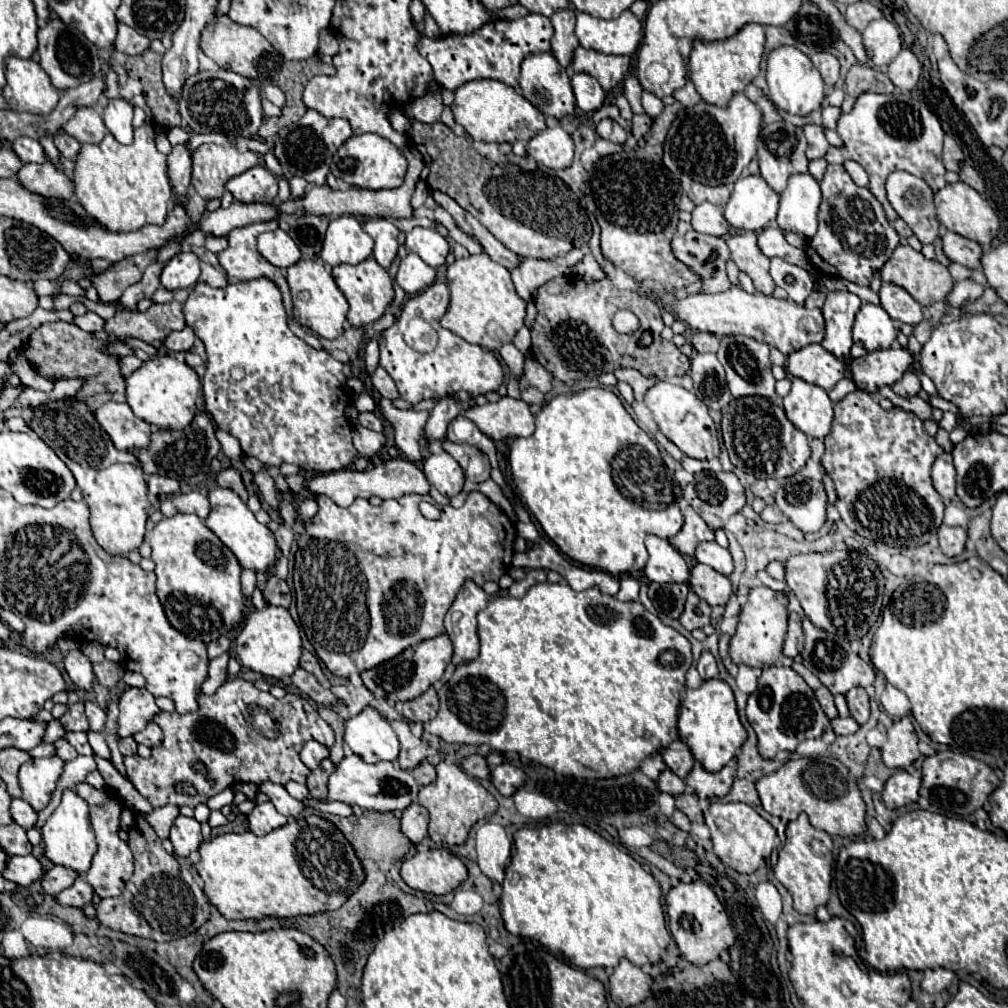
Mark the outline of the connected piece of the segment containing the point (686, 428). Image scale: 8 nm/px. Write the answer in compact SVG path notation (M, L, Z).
M658 381L654 387L648 389L646 393L646 405L652 411L652 417L658 425L658 429L688 457L694 459L714 459L718 457L720 443L718 443L718 433L712 417L708 415L708 407L692 393L686 391L680 385L674 385L670 381Z

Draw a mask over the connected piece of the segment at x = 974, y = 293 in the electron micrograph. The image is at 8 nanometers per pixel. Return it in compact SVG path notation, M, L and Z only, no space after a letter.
M966 279L966 281L960 281L960 283L954 285L954 289L950 291L950 295L946 297L946 303L950 307L964 307L964 305L972 303L974 299L978 299L982 295L982 291L984 291L982 285Z

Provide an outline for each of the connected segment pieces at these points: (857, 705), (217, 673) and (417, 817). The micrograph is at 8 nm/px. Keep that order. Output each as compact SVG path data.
M854 687L846 693L846 701L848 701L848 709L852 719L858 725L864 725L870 719L870 703L868 703L868 695L862 687Z
M226 651L224 655L220 655L220 657L216 657L216 659L210 661L208 679L202 683L202 693L206 693L206 695L214 695L216 689L226 681L228 659L230 659L230 651Z
M412 803L408 809L404 809L402 813L402 833L412 841L412 843L418 843L426 837L428 833L428 821L430 821L430 815L428 811L418 805L418 803Z

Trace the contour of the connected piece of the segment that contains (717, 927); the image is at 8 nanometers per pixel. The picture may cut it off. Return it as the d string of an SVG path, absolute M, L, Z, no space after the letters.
M701 880L692 883L680 883L670 889L666 895L666 913L668 913L668 925L670 933L682 953L682 957L694 965L706 965L712 959L716 959L722 951L730 949L736 941L734 927L730 925L730 919L714 895L714 891L704 885Z

